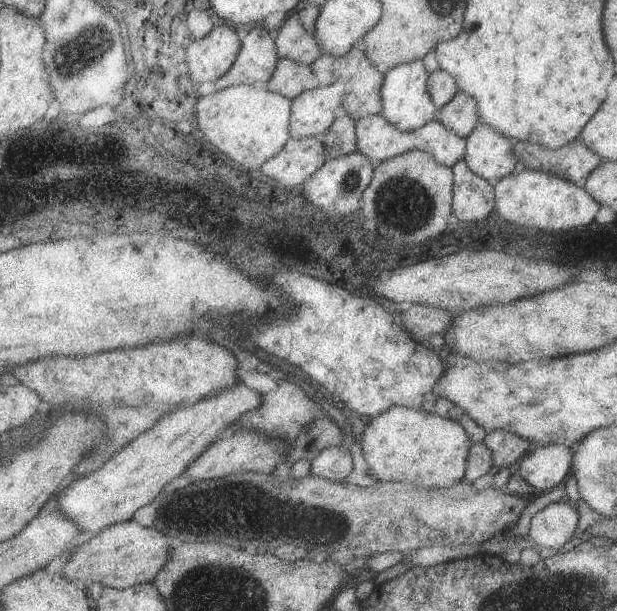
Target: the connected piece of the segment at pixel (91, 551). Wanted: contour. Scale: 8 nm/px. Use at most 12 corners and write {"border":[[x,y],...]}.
{"border":[[136,520],[101,530],[61,570],[87,590],[153,583],[172,548]]}

